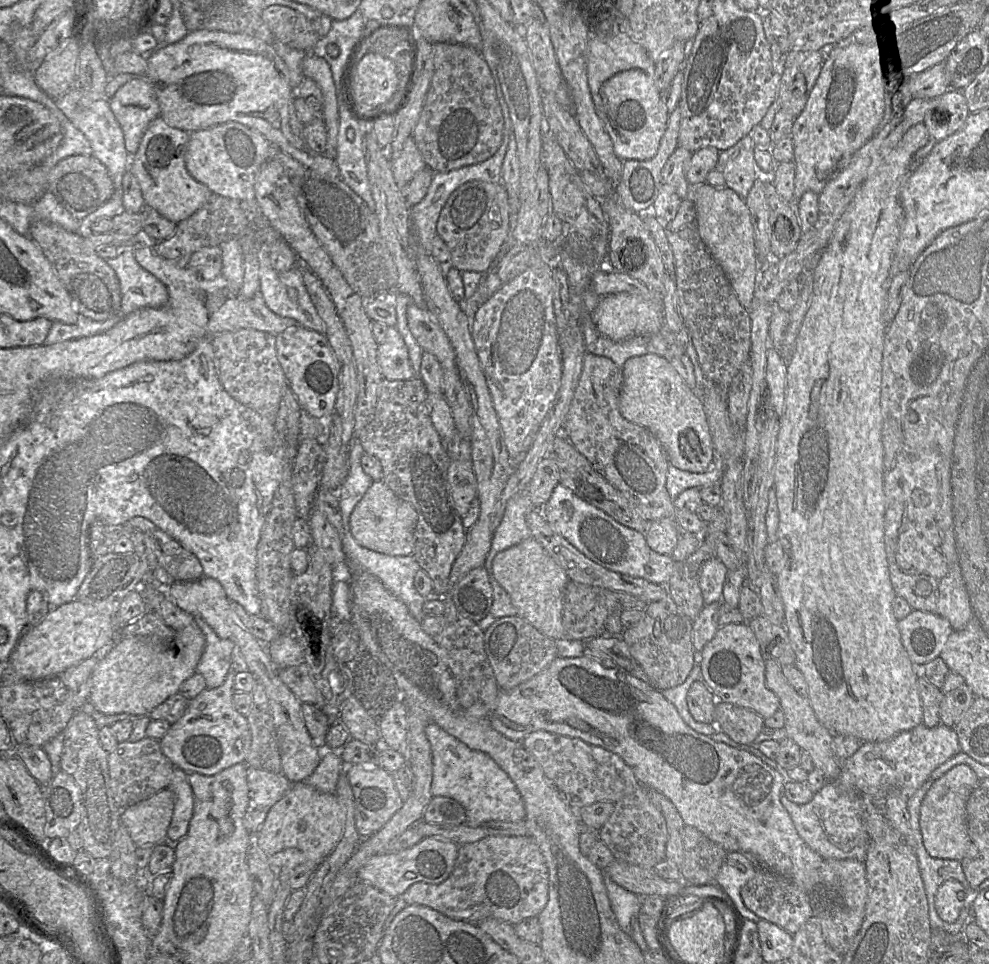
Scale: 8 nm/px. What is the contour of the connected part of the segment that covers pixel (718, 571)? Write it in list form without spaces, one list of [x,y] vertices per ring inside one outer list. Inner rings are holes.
[[[712,557],[705,561],[700,569],[699,585],[704,605],[723,599],[723,588],[728,570],[721,560]]]

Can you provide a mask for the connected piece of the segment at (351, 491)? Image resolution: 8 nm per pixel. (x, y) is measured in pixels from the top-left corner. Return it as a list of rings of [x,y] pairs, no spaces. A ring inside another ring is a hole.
[[[352,438],[349,452],[349,472],[339,488],[343,526],[350,524],[351,515],[374,480],[365,473],[361,465],[364,451],[359,438]]]

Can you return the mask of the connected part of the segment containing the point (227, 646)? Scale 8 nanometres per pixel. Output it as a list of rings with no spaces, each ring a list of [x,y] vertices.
[[[200,616],[194,619],[205,636],[205,648],[196,671],[205,678],[207,688],[217,688],[232,667],[237,646],[231,640],[220,638]]]

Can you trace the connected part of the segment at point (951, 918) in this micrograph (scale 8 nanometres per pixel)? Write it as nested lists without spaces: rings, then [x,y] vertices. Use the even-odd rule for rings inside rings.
[[[944,881],[935,896],[935,907],[939,917],[948,923],[955,922],[966,904],[967,894],[968,890],[959,881]]]

